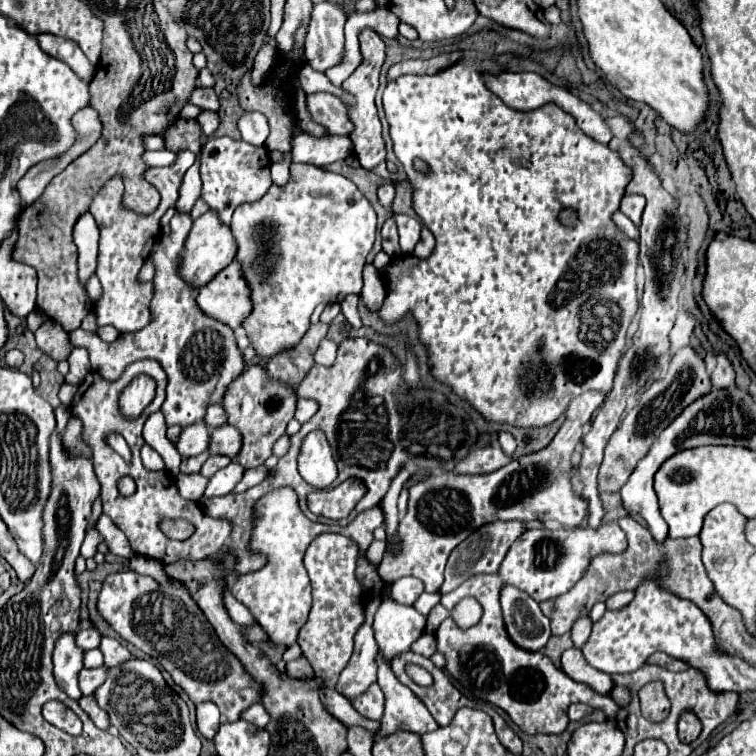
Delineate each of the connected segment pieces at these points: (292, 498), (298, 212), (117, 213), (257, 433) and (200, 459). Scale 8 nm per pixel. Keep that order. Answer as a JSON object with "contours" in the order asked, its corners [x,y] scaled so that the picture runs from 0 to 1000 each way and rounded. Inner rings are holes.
{"contours":[[[[386,644],[360,647],[349,657],[344,657],[344,663],[339,663],[339,668],[336,668],[333,710],[331,710],[331,726],[344,734],[352,734],[352,747],[341,755],[315,761],[307,774],[307,787],[331,806],[339,824],[354,837],[354,845],[360,851],[384,856],[394,848],[394,837],[397,837],[399,827],[407,821],[407,811],[413,803],[413,776],[410,776],[405,753],[399,747],[399,734],[402,734],[405,724],[410,721],[410,716],[429,702],[458,708],[466,716],[471,716],[476,724],[474,737],[479,737],[479,742],[474,742],[471,766],[476,769],[476,776],[481,784],[495,784],[503,779],[505,769],[503,769],[497,753],[484,742],[481,731],[489,724],[489,718],[495,716],[495,708],[492,708],[495,700],[503,697],[505,692],[508,692],[508,681],[503,673],[476,679],[458,697],[415,692],[399,679],[399,673],[394,668],[394,655],[389,652]]],[[[386,216],[381,242],[360,245],[344,266],[317,271],[307,284],[304,303],[315,324],[310,345],[317,348],[333,388],[333,414],[323,422],[320,433],[344,480],[354,480],[362,470],[378,467],[399,451],[418,403],[450,401],[458,390],[476,388],[479,353],[495,324],[497,282],[463,237],[418,218]]],[[[249,197],[233,202],[233,213],[222,221],[198,221],[190,226],[193,239],[209,247],[212,253],[212,271],[201,284],[180,284],[176,279],[169,279],[161,272],[161,250],[164,239],[159,231],[151,231],[138,242],[138,247],[124,258],[119,282],[124,284],[130,303],[132,303],[132,327],[130,327],[130,353],[127,364],[135,374],[135,393],[124,401],[124,414],[127,414],[127,427],[130,433],[148,430],[159,440],[175,440],[196,430],[198,425],[198,396],[201,396],[201,374],[183,374],[180,364],[190,345],[196,343],[206,311],[212,311],[212,287],[220,282],[225,271],[233,269],[235,263],[235,247],[241,242],[243,229],[249,221],[259,213],[259,205]],[[209,231],[209,239],[201,237]]],[[[333,483],[328,491],[323,491],[304,507],[294,528],[294,538],[302,546],[299,560],[317,567],[317,573],[323,575],[323,589],[317,599],[310,604],[310,610],[317,610],[323,620],[336,620],[360,602],[362,583],[376,575],[381,557],[389,552],[392,525],[384,512],[354,504],[349,485]]],[[[265,599],[265,602],[259,602],[259,604],[241,607],[241,612],[238,612],[238,626],[246,626],[246,628],[262,626],[265,618],[267,618],[267,612],[270,612],[272,607],[275,607],[275,599]]]]}

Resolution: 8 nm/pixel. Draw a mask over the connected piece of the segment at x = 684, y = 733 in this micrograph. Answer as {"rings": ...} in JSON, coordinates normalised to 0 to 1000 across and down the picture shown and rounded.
{"rings":[[[906,940],[897,954],[897,972],[905,983],[915,983],[926,972],[926,952],[913,940]]]}

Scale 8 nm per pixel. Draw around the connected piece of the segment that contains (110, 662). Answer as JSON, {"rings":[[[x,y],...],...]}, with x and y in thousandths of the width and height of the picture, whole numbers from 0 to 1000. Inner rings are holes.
{"rings":[[[135,843],[135,851],[132,851],[132,861],[138,866],[138,880],[140,882],[151,882],[151,880],[159,880],[169,872],[175,872],[172,861],[153,845],[146,845],[146,843]]]}

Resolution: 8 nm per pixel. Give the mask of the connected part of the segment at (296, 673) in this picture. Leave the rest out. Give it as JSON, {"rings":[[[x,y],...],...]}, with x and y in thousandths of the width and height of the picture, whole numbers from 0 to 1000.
{"rings":[[[402,869],[384,874],[376,890],[381,890],[384,896],[392,896],[392,898],[402,898],[402,896],[415,896],[415,888],[413,888],[413,882],[407,880],[407,874],[405,874]]]}

